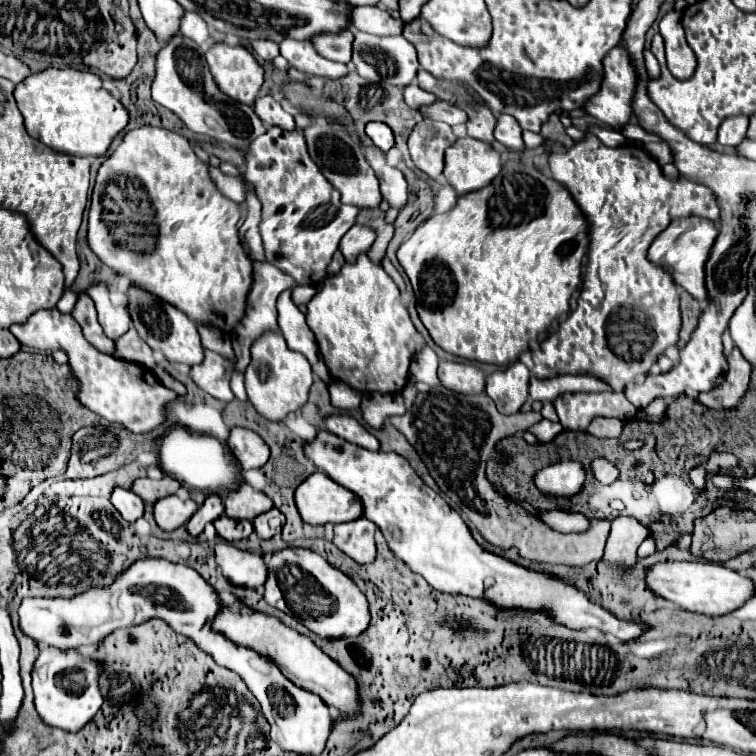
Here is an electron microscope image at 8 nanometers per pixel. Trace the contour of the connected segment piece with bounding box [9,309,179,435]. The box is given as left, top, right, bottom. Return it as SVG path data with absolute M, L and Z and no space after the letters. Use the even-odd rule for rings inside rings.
M57 309L35 311L25 323L11 325L9 331L21 341L21 345L29 345L41 351L65 351L71 377L79 383L77 401L107 421L121 423L131 433L149 433L163 425L167 419L167 405L179 397L173 389L161 385L151 369L135 361L121 361L97 351L83 337L79 323L71 315L65 315Z

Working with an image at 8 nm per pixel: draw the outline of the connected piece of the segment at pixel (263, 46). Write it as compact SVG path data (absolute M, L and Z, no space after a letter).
M265 39L251 43L251 47L265 61L273 61L279 55L279 45L277 43L271 43L271 41L265 41Z

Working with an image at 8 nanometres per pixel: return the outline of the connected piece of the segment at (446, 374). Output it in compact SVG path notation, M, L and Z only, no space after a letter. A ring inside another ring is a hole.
M441 361L439 363L439 381L443 387L451 391L459 391L463 395L481 393L485 387L485 373L467 363L455 363L455 361Z

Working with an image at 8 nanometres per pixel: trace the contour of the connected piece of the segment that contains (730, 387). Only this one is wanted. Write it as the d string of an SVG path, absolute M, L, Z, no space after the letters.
M735 347L733 353L727 357L729 363L729 371L727 371L727 379L723 381L723 385L719 385L719 389L709 391L699 395L699 403L709 407L709 409L735 409L741 401L741 397L747 391L749 385L749 375L751 375L751 365L743 359L741 351Z

